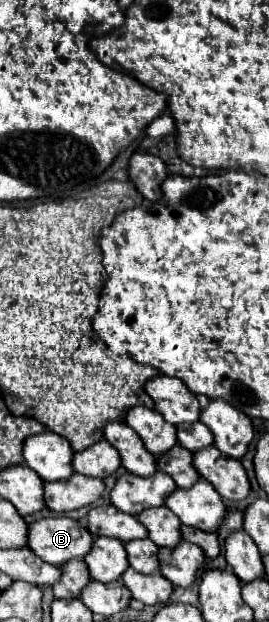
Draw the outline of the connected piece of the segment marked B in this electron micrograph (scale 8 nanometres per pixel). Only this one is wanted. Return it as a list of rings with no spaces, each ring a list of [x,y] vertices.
[[[70,517],[40,519],[28,529],[28,547],[56,567],[72,559],[84,559],[92,543],[92,533]]]

